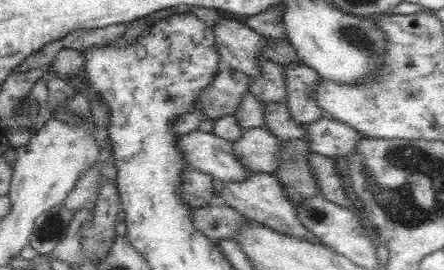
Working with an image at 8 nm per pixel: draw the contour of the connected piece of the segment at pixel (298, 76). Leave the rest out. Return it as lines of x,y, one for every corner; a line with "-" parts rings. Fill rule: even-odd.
305,65
285,67
287,71
287,107
295,122
309,125
319,120
328,119
325,109
317,103
317,86
321,75

